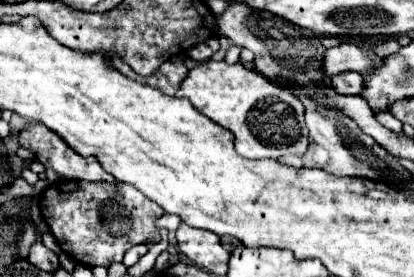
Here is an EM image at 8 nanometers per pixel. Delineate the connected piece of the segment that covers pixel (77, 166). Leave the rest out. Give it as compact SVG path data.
M28 124L20 132L20 144L24 148L36 150L38 162L42 162L46 168L56 170L56 174L62 178L88 182L116 182L112 176L108 176L108 172L100 168L96 156L80 156L60 136L56 136L56 132L44 128L42 124Z

